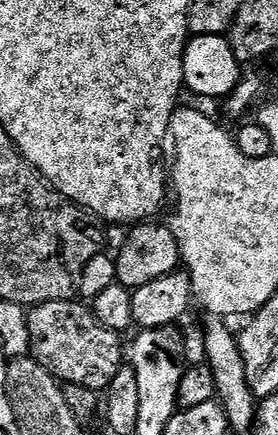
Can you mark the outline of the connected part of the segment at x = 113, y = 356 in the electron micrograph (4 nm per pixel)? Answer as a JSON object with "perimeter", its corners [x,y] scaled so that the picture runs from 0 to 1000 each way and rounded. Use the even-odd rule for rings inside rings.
{"perimeter":[[[284,690],[183,692],[112,703],[97,713],[101,749],[108,752],[108,811],[165,853],[180,853],[205,876],[241,885],[288,885],[335,899],[385,897],[388,885],[453,839],[453,793],[446,798],[435,768],[414,766],[353,736],[313,699]]]}

